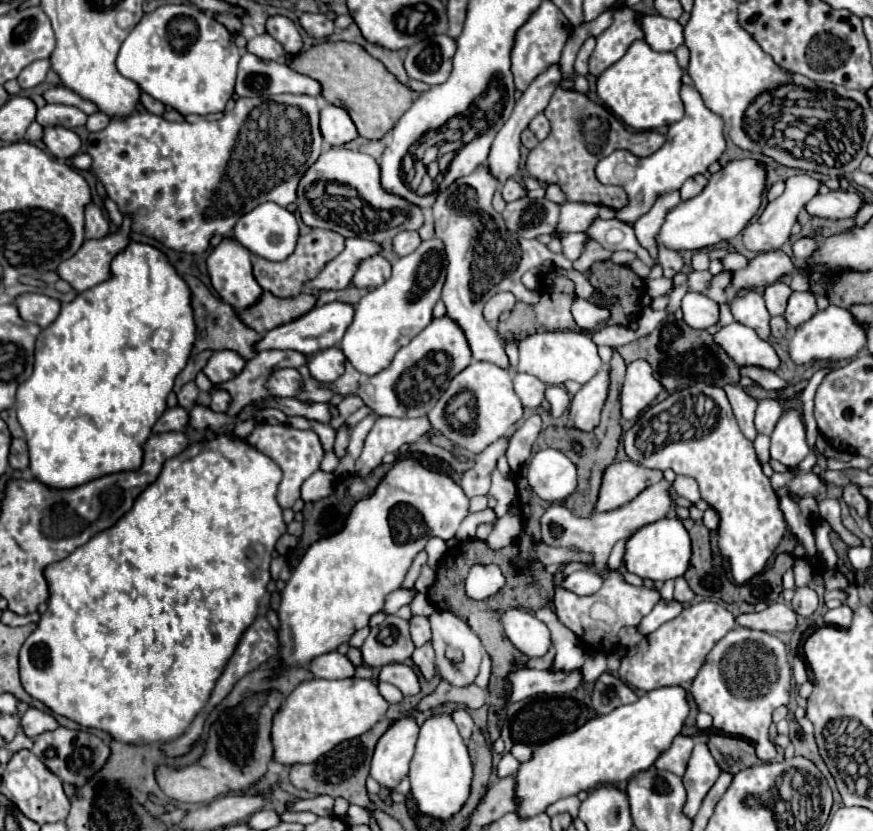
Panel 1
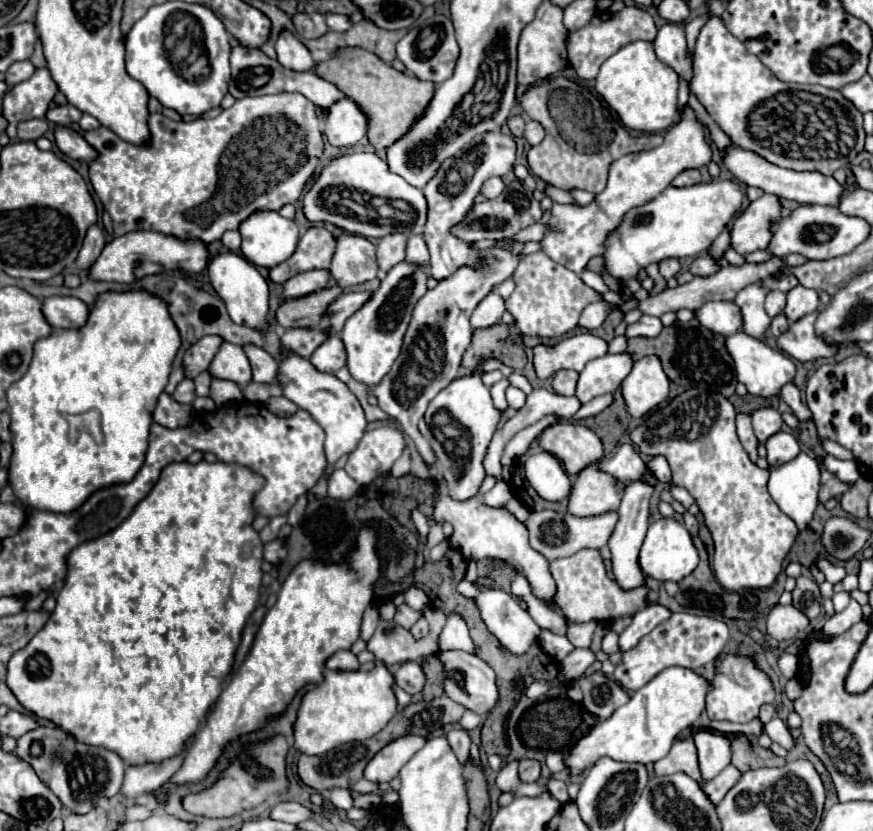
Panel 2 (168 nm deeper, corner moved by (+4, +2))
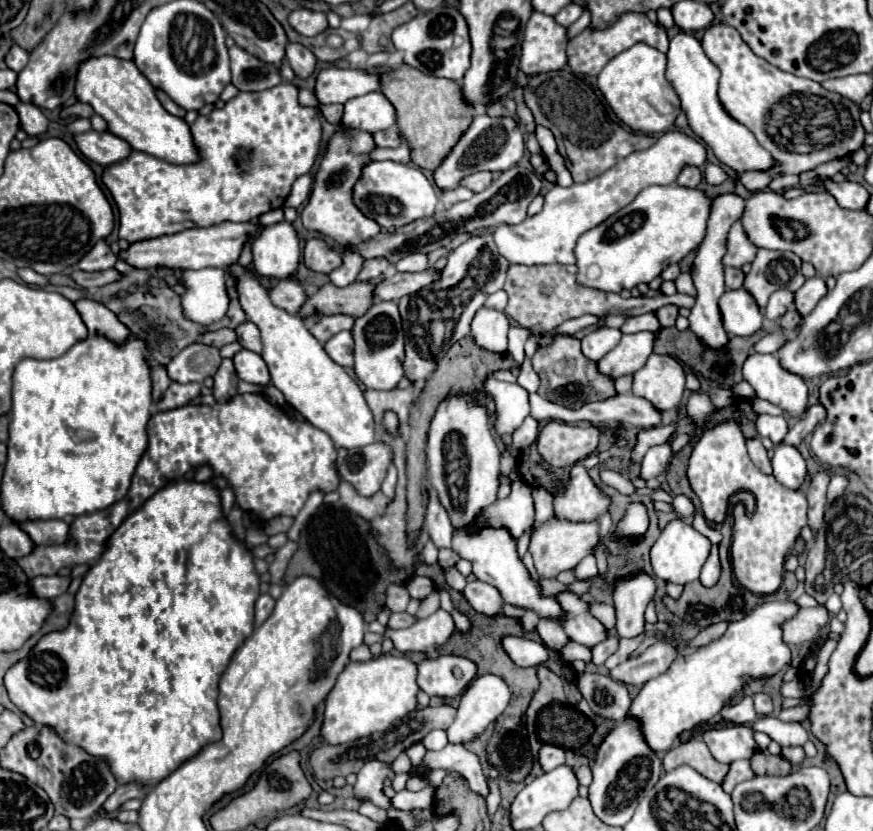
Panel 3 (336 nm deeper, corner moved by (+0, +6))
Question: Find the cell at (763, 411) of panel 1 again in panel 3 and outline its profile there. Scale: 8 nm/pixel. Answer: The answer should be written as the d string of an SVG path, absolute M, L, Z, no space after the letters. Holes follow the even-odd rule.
M759 414L757 418L757 432L763 438L769 438L773 444L779 444L785 434L787 434L789 426L787 420L783 416L771 416L771 414Z

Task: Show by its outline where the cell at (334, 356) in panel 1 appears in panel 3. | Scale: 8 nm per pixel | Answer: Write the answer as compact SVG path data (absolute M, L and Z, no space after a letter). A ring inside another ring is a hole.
M339 332L339 334L335 334L333 338L329 338L327 342L325 342L325 352L327 352L327 356L333 360L333 362L337 362L339 366L353 366L353 336L351 336L351 332Z

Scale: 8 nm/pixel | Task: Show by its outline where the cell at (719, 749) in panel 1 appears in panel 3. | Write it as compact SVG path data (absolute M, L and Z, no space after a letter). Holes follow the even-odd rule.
M757 750L751 756L751 768L755 774L777 774L777 776L785 776L791 772L791 764L787 760L783 760L783 756L773 756L767 750Z

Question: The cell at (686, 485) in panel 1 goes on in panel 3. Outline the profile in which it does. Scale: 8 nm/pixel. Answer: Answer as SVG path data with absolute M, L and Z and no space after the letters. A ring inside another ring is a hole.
M683 494L675 496L673 506L675 506L675 512L677 512L679 516L691 516L691 514L693 514L693 510L695 510L693 502L691 502L687 496L683 496Z

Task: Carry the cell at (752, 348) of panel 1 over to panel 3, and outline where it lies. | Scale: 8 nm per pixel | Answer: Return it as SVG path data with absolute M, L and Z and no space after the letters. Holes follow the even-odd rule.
M757 352L751 354L745 360L745 364L743 364L743 378L755 388L757 398L767 400L767 402L783 408L791 416L801 416L805 412L805 406L807 406L807 386L805 386L803 378L795 376L793 372L787 372L779 364L779 358L775 354L757 354Z

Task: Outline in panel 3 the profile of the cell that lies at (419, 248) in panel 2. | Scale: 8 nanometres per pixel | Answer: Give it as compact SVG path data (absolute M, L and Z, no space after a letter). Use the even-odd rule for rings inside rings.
M411 252L411 256L405 256L403 260L399 260L399 264L395 264L395 268L399 272L423 272L423 268L429 268L427 254Z

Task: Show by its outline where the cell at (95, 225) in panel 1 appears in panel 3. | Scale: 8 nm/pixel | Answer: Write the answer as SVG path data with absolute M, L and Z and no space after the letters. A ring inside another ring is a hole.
M99 240L99 244L95 244L95 248L91 248L91 252L87 252L87 256L83 256L83 260L79 260L79 268L85 272L95 272L95 270L107 270L113 268L117 262L117 256L111 252L109 244L105 240Z

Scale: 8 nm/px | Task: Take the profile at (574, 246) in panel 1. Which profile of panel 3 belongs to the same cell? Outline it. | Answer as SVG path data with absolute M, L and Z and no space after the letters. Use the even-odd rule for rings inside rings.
M669 130L651 148L633 152L585 184L573 184L569 188L555 184L545 194L545 206L537 216L529 216L519 226L497 226L493 234L495 244L511 264L575 264L575 244L583 232L599 226L625 204L631 204L643 188L651 184L673 184L685 166L701 166L705 162L707 150L701 142L679 130Z

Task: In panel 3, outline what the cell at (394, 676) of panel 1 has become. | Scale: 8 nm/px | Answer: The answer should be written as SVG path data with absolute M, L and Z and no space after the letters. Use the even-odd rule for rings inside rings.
M461 656L427 658L417 664L417 684L429 696L459 696L475 678L477 666Z

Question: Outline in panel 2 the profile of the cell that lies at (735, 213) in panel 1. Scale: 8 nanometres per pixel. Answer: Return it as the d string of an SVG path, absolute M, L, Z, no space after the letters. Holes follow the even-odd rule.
M713 180L709 184L695 184L685 188L667 186L651 202L631 208L621 218L619 226L607 234L603 242L603 270L617 280L629 280L649 264L705 252L739 210L743 198L745 194L731 180Z

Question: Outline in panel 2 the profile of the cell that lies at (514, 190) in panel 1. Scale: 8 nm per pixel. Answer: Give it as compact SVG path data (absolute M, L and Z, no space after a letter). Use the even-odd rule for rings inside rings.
M489 178L481 186L481 194L485 198L495 198L495 196L499 196L499 192L503 192L503 188L505 188L505 184L501 178Z

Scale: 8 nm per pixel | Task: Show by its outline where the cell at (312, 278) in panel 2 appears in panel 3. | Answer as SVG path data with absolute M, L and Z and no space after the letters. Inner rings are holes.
M299 278L279 280L279 284L269 292L269 296L277 308L287 310L289 314L297 314L297 310L303 306L307 298L307 286Z

